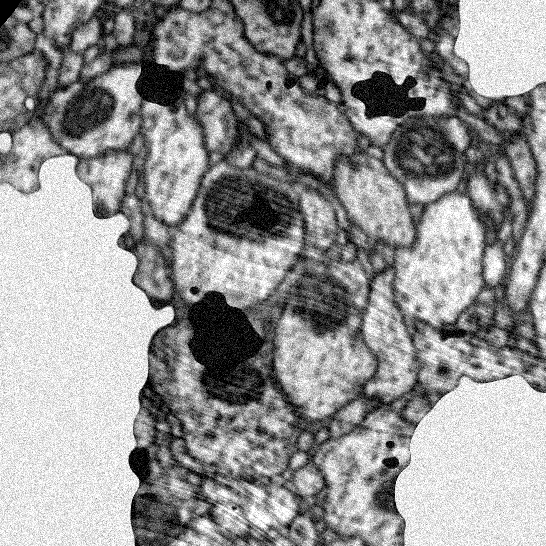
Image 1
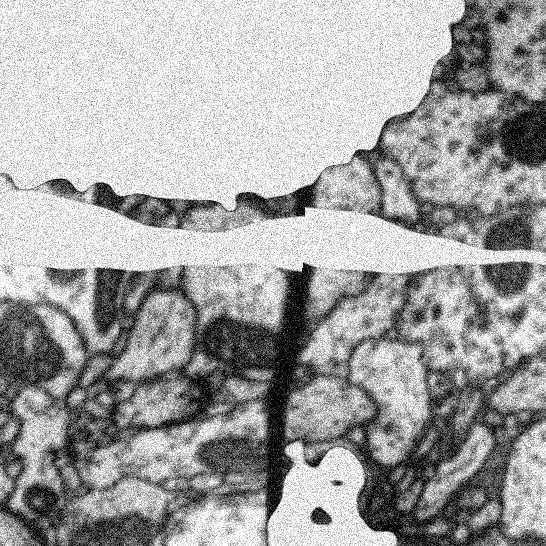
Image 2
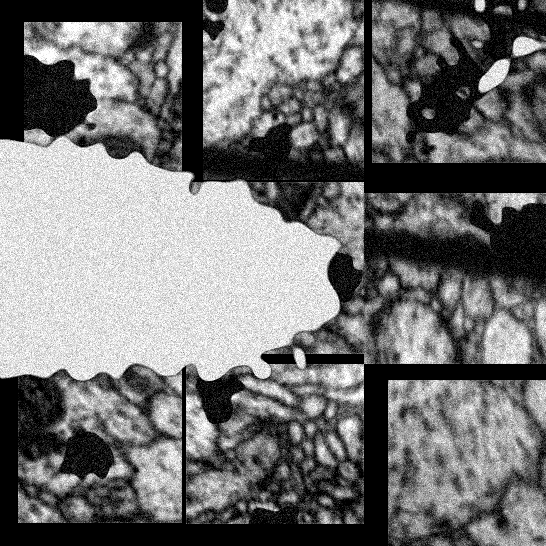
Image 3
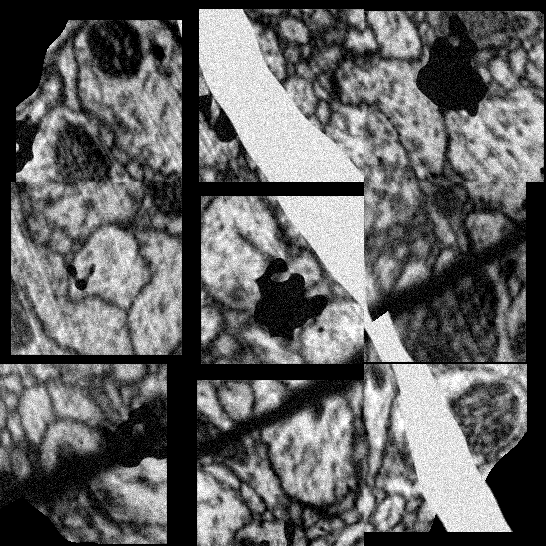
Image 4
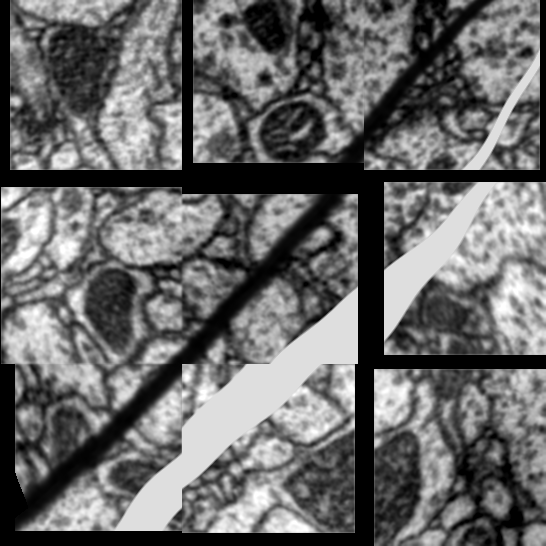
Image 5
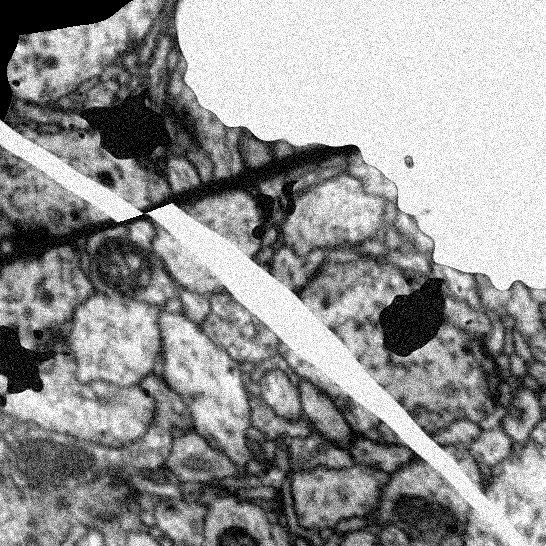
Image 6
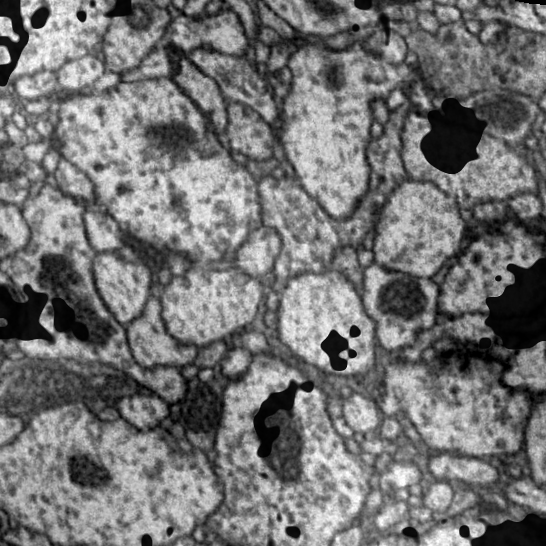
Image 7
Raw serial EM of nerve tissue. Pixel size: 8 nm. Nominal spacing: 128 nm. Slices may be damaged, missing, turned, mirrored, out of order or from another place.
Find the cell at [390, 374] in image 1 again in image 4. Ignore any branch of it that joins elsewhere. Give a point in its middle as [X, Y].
[157, 320]

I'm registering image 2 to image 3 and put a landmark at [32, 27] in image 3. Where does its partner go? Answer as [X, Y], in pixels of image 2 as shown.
[205, 416]

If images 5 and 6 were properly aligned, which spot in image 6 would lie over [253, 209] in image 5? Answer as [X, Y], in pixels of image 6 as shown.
[171, 286]

